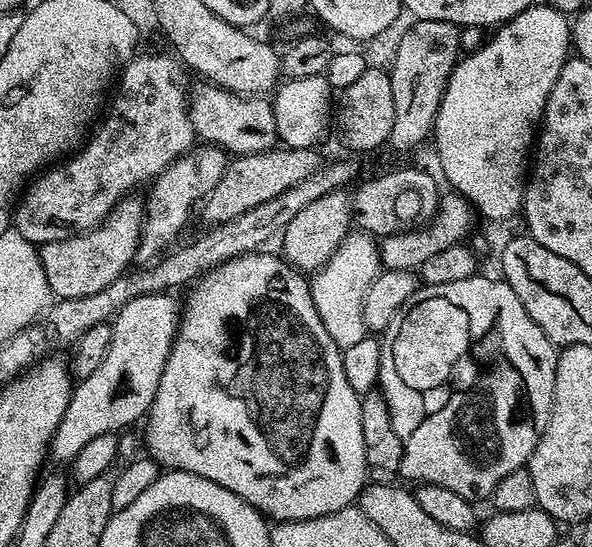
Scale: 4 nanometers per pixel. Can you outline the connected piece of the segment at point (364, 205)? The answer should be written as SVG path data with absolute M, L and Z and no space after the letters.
M397 168L359 185L357 193L354 191L351 196L356 227L374 238L380 238L428 225L439 203L438 177L434 176L421 168Z

